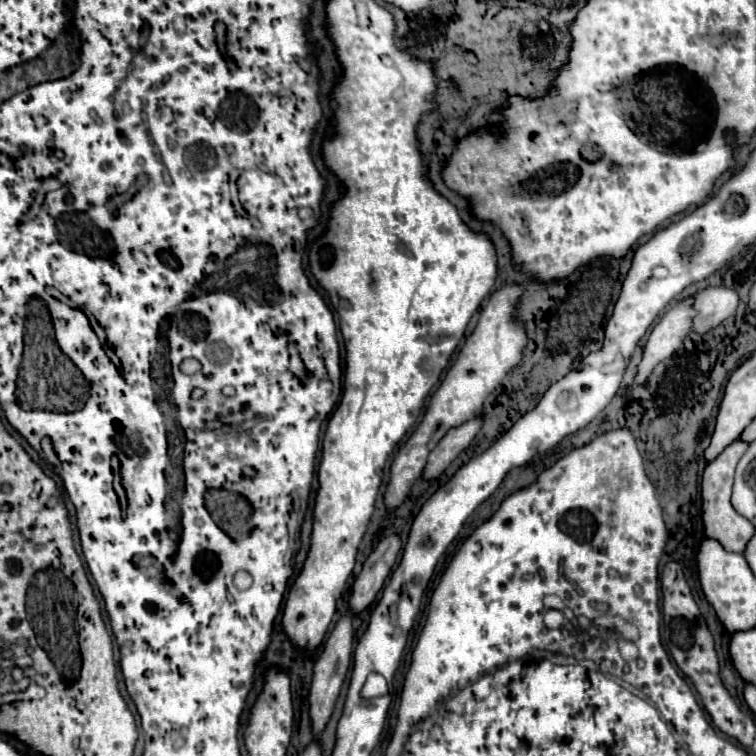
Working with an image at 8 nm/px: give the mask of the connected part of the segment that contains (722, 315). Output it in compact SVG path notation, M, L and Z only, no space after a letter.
M705 288L697 294L695 308L699 310L695 318L695 332L703 334L719 326L725 318L733 316L739 306L739 294L733 288Z

